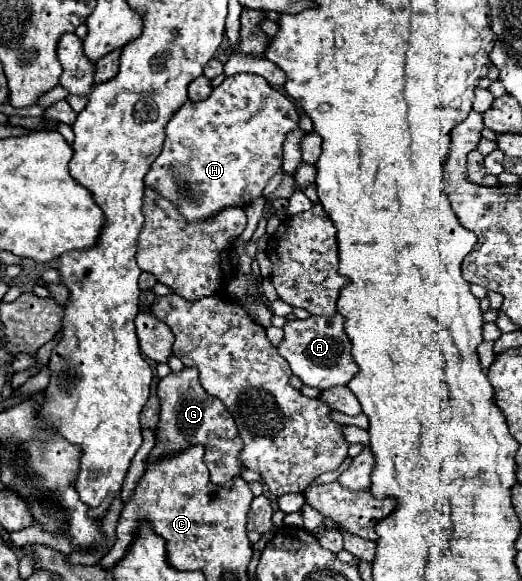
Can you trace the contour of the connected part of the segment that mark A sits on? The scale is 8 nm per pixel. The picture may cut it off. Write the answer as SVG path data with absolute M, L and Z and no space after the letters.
M340 313L324 317L294 319L284 325L284 339L278 345L280 355L290 363L292 375L296 375L304 385L330 389L336 385L348 385L352 375L356 375L358 365L350 353L350 339L344 333L344 317Z

